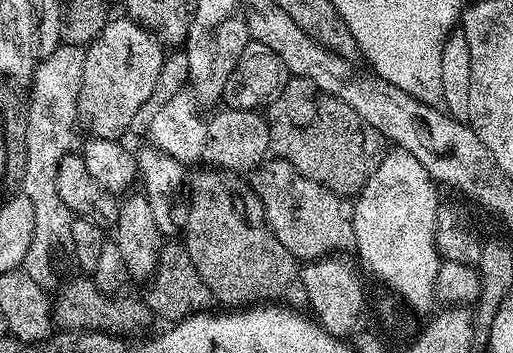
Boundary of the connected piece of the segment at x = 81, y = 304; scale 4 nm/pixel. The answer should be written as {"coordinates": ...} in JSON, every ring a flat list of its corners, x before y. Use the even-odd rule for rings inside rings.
{"coordinates":[[80,277,73,283,65,282,54,299,54,323,66,331,105,331,111,335,129,337,135,331,144,331,154,323,152,310,143,298,136,299,129,293,103,295,96,290,96,282,91,277],[68,283,68,284,67,284]]}

